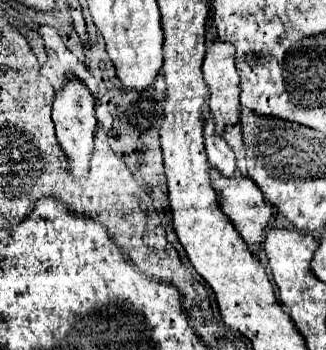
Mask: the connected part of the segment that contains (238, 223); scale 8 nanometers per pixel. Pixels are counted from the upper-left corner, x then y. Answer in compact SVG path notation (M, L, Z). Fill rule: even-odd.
M210 169L210 179L212 179L212 187L220 199L222 211L230 217L230 221L238 229L240 237L250 245L250 249L258 251L260 243L262 243L264 229L270 225L270 219L272 219L272 209L268 205L268 201L262 199L262 191L248 177L238 177L238 175L218 177L218 173L214 173L214 169Z

